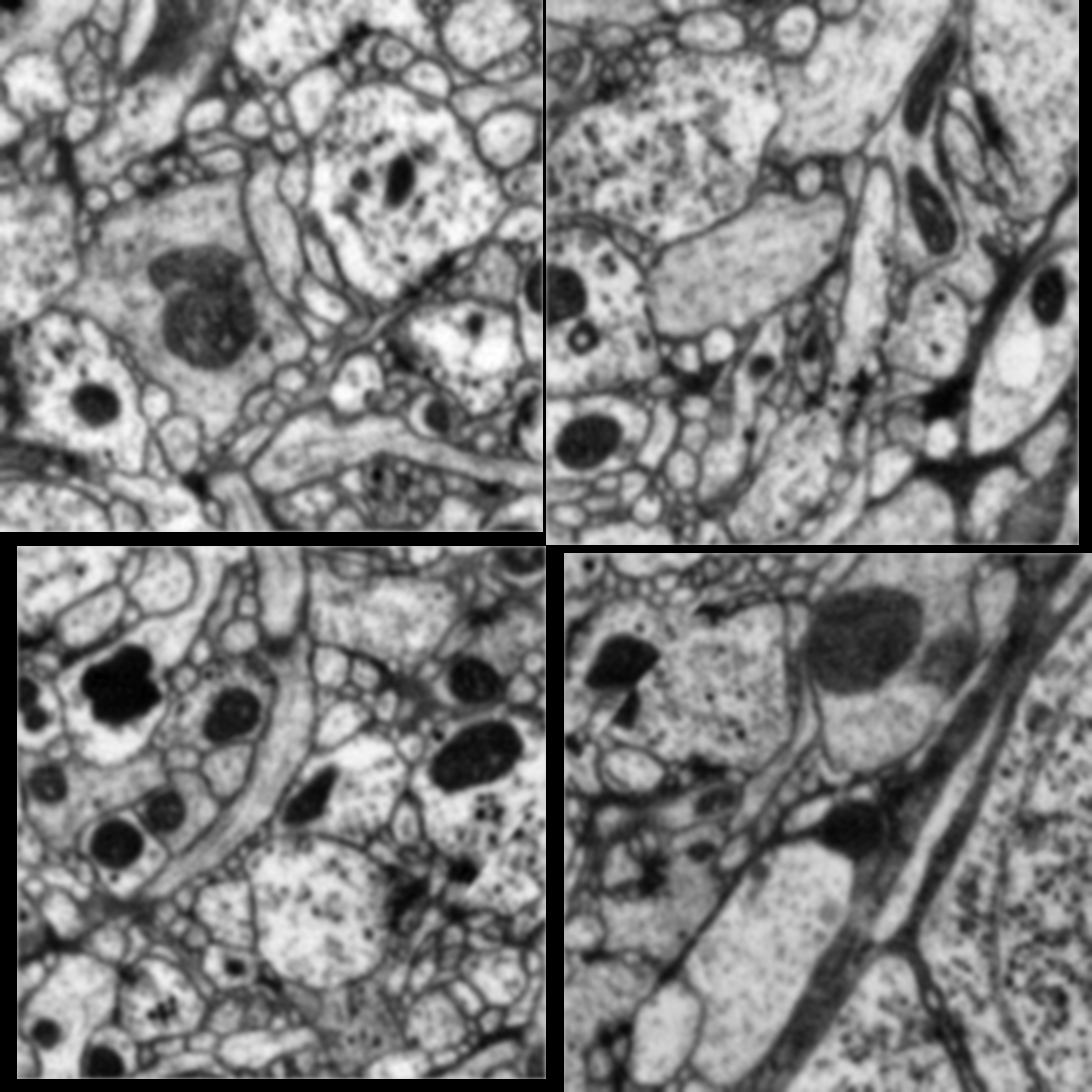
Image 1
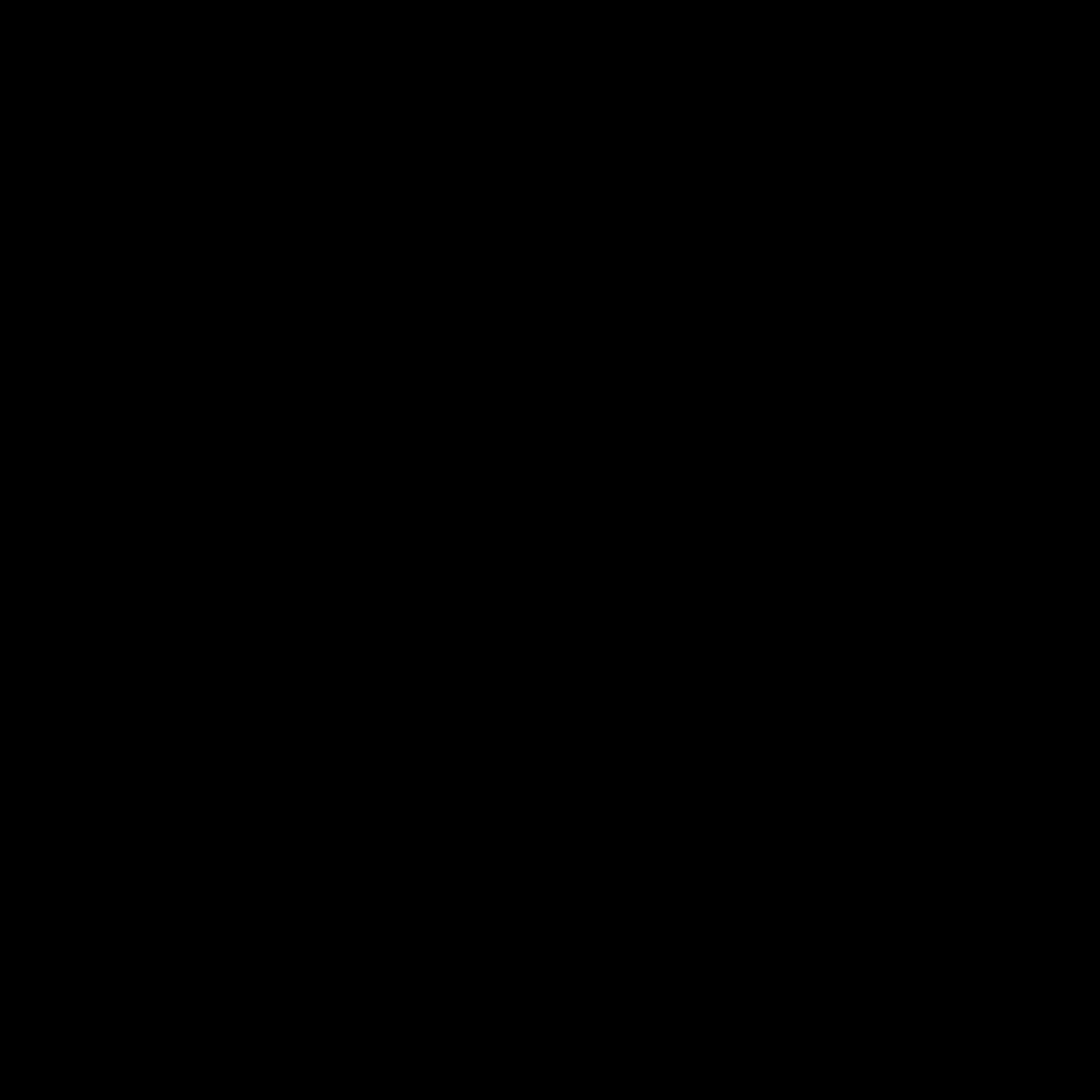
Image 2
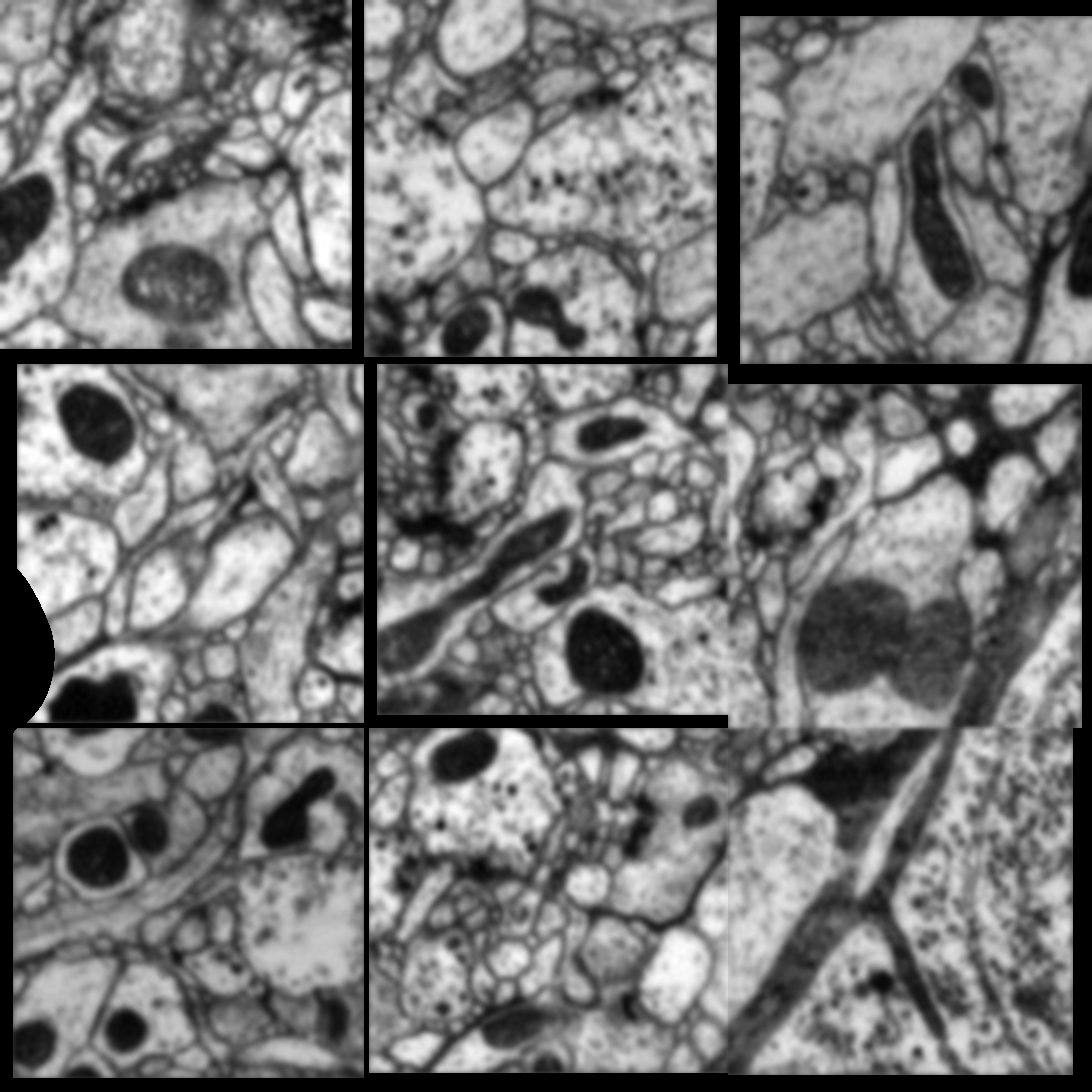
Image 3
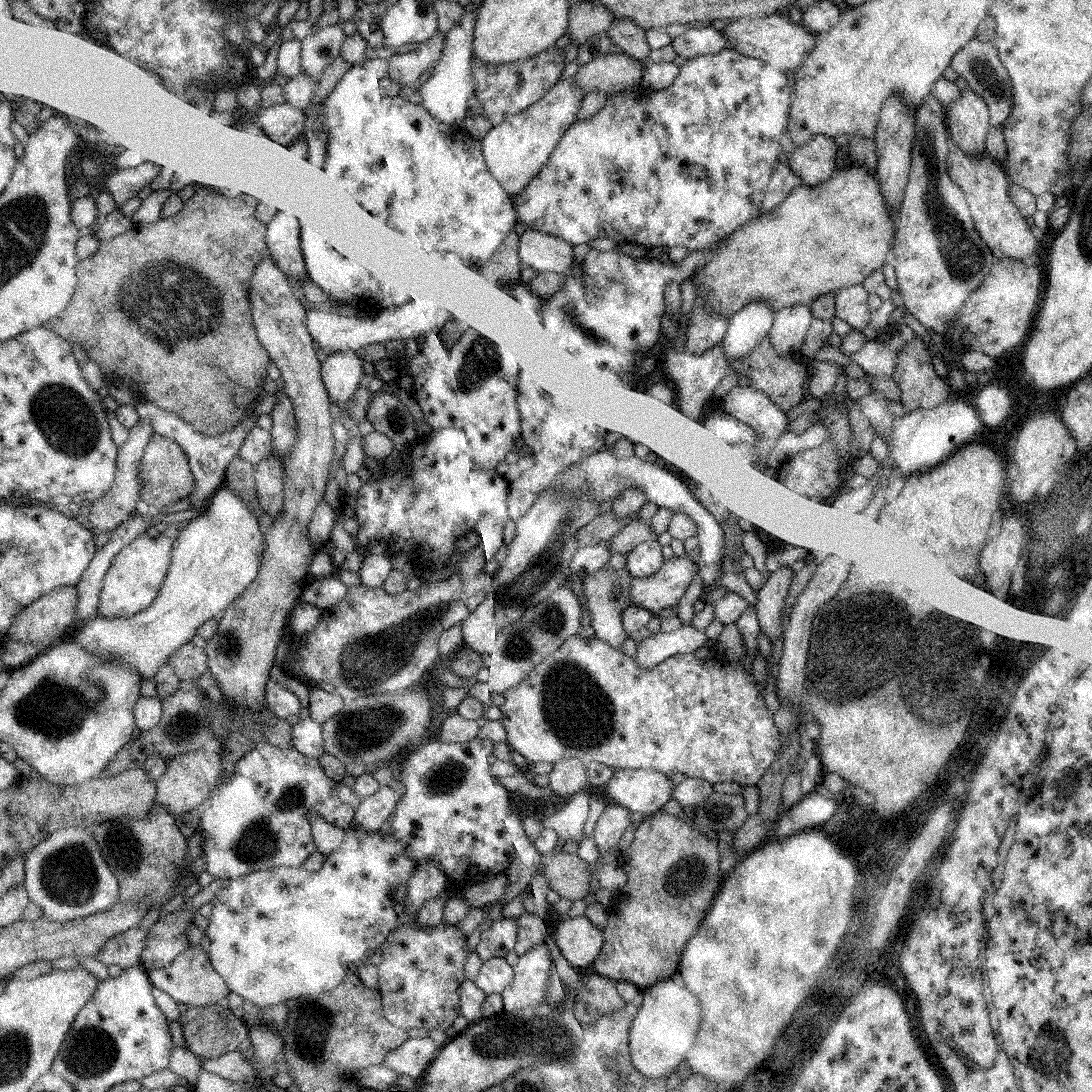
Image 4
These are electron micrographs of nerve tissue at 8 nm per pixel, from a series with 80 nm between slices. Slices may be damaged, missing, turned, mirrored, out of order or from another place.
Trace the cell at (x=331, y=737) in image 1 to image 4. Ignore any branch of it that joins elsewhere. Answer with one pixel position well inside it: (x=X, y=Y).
(x=307, y=737)

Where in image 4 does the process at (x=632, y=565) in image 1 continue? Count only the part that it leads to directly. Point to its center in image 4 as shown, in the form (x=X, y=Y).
(x=664, y=587)

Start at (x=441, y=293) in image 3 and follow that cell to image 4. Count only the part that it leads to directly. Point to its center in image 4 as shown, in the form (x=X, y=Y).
(x=503, y=266)

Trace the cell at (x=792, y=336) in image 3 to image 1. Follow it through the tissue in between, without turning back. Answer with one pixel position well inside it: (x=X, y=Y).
(x=719, y=465)

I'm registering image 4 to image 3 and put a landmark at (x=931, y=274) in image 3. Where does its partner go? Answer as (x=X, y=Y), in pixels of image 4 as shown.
(x=939, y=253)

